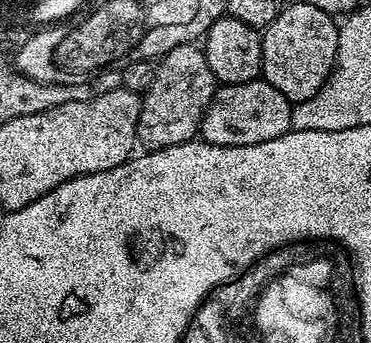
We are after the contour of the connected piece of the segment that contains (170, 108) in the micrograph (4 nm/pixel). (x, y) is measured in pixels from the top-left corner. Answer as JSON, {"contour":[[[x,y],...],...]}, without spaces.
{"contour":[[[196,43],[180,44],[166,52],[156,65],[157,73],[151,86],[141,96],[141,113],[137,127],[137,139],[146,149],[179,146],[194,139],[205,117],[207,106],[219,85],[207,66],[204,51]]]}

